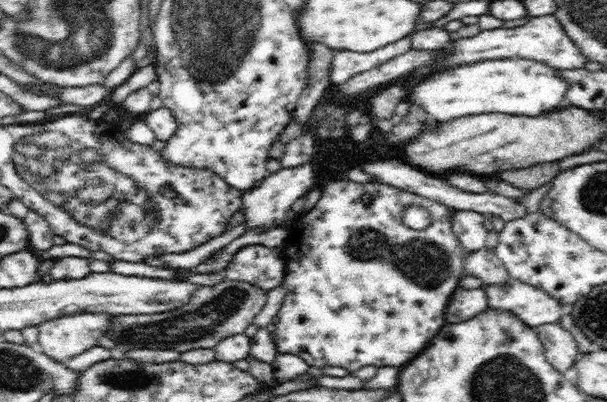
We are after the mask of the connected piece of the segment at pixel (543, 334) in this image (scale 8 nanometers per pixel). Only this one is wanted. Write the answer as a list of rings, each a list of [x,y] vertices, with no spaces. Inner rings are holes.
[[[559,323],[542,324],[534,329],[544,344],[544,353],[548,363],[551,363],[556,371],[571,375],[571,370],[580,355],[578,344],[574,341],[572,333]]]

